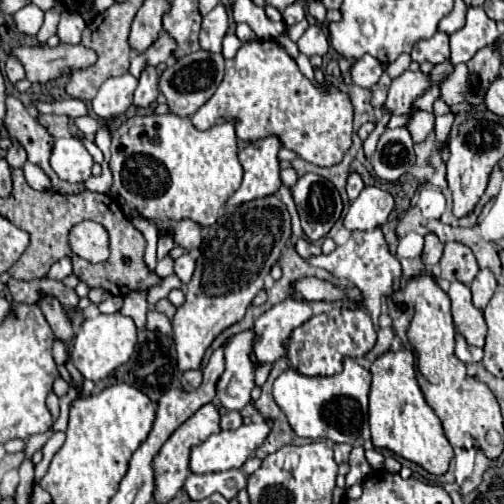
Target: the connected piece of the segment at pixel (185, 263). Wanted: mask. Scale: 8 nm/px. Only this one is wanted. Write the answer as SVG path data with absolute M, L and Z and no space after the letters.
M185 253L185 255L179 257L179 259L175 259L175 275L177 275L185 285L191 281L193 271L195 271L195 259L193 259L189 253Z

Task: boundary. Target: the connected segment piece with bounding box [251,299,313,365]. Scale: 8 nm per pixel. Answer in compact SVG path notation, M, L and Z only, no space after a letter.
M281 301L265 311L251 327L255 333L253 353L257 365L275 363L285 355L285 339L291 337L293 329L303 325L313 315L313 305L307 301Z

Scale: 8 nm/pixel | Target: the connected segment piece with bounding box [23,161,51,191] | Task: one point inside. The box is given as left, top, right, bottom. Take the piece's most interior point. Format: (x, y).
(35, 177)

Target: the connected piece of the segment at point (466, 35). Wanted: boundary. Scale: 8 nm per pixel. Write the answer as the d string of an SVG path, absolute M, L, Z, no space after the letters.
M469 7L467 9L467 21L465 21L463 29L459 29L451 35L451 61L453 61L453 65L467 63L479 49L483 49L483 47L491 45L493 41L497 41L499 35L501 33L497 31L497 23L487 17L483 7Z

